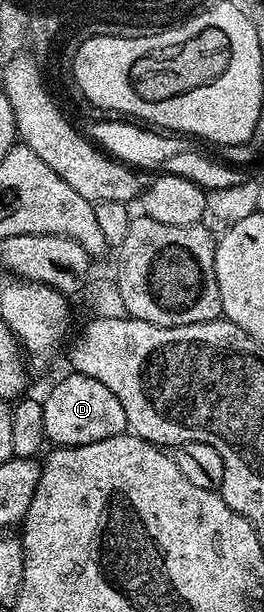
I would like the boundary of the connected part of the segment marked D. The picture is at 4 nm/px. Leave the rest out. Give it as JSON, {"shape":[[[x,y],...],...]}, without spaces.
{"shape":[[[67,372],[67,375],[42,399],[45,412],[45,432],[47,442],[56,447],[80,446],[93,444],[97,440],[112,438],[127,430],[125,412],[117,396],[101,384],[101,380],[93,380],[93,376]]]}

